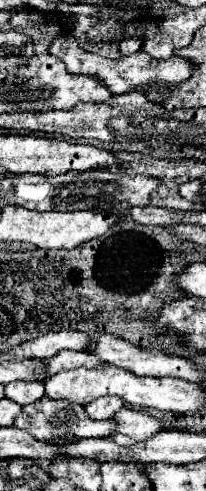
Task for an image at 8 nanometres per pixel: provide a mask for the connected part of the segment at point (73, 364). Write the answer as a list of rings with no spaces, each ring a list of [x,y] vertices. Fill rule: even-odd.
[[[60,351],[52,359],[42,361],[42,363],[44,363],[44,369],[46,369],[44,375],[56,375],[60,371],[78,369],[78,367],[92,369],[92,367],[100,365],[98,357],[92,355],[92,353],[88,353],[88,351]]]

